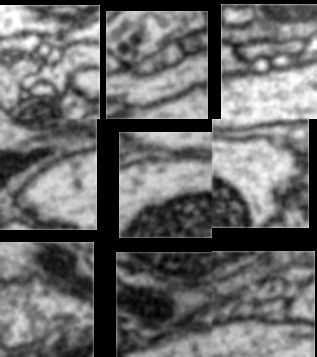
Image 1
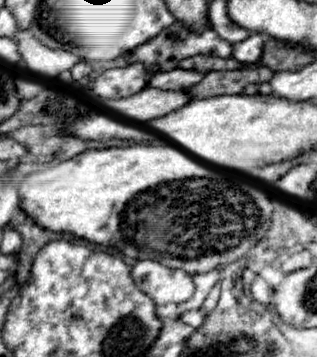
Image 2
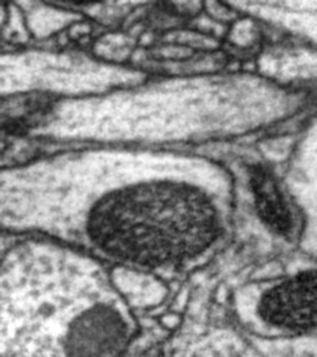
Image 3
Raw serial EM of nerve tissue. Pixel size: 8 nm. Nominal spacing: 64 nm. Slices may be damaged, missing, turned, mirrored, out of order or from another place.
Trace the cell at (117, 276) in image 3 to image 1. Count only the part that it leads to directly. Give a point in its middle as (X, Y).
(137, 280)

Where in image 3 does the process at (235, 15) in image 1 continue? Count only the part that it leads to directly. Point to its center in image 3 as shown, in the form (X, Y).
(242, 34)

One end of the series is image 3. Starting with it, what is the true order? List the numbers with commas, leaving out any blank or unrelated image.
3, 2, 1

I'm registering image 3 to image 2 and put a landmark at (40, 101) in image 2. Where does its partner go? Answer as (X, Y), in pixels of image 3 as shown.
(17, 101)

